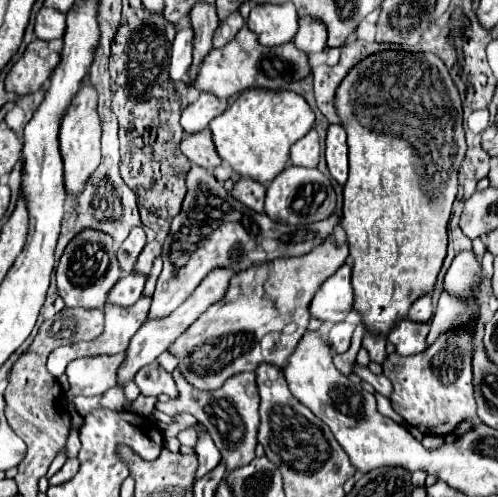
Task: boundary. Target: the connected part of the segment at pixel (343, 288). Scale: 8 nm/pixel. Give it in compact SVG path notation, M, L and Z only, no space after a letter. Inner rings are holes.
M343 264L333 278L327 278L311 302L311 316L329 322L343 322L353 310L351 266Z

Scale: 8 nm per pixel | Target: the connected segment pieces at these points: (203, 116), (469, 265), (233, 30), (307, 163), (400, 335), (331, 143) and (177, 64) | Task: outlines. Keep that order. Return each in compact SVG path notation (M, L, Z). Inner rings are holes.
M201 92L199 98L183 110L181 126L187 134L199 132L201 128L207 128L215 116L223 114L225 108L227 108L225 100L219 100L215 94Z
M461 252L455 256L447 276L445 276L445 290L457 296L471 296L473 288L481 280L481 262L471 252Z
M231 14L227 20L223 20L215 32L215 38L213 38L213 48L223 48L227 42L231 42L237 32L243 28L245 20L239 16L239 14Z
M311 128L305 138L297 140L291 146L291 164L293 166L305 166L305 168L315 168L319 162L319 136L317 130Z
M407 318L399 320L399 324L387 334L387 340L395 344L399 356L413 356L427 348L429 324L417 324Z
M339 124L329 126L325 146L327 146L327 150L325 150L327 168L337 183L343 186L345 180L348 179L349 172L347 134L345 134L343 126L339 126Z
M187 26L177 32L171 48L171 80L181 80L189 72L193 54L193 28Z

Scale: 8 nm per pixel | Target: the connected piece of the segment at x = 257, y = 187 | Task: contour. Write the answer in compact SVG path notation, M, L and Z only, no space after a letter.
M241 178L235 182L233 192L231 192L239 202L243 202L247 208L253 208L257 212L263 212L263 200L265 200L265 186L251 180L251 178Z

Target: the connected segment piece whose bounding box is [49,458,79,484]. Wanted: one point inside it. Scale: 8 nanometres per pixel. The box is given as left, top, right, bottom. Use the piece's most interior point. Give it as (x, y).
(70, 468)

